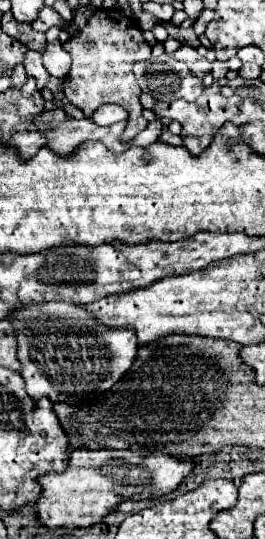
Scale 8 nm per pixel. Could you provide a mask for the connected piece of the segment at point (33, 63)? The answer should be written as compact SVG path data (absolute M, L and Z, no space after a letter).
M30 50L30 54L26 54L26 58L24 58L24 68L26 68L26 74L36 80L36 88L38 88L38 90L46 88L50 74L48 74L46 68L42 66L42 54L40 54L40 52Z

